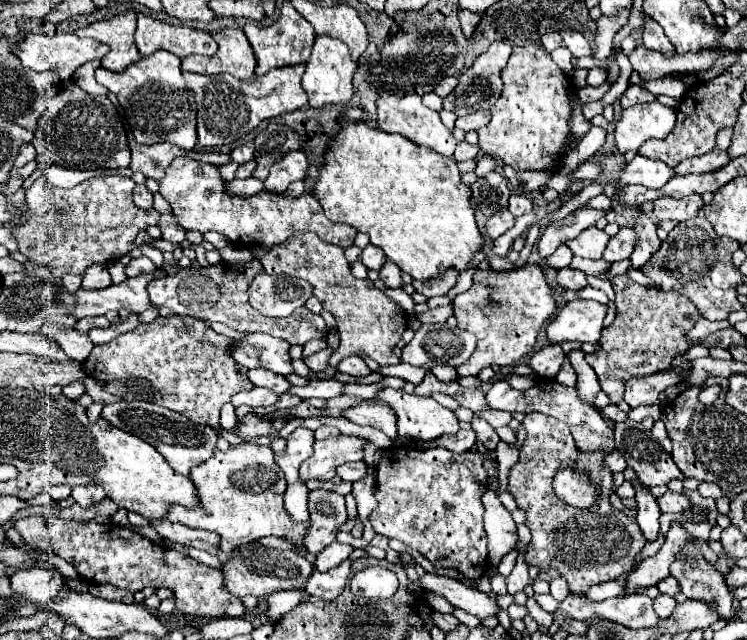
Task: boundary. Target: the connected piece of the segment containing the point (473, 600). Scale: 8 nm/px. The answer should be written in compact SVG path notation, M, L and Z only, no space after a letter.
M424 573L422 577L418 577L418 583L422 589L448 599L454 607L460 607L480 619L496 617L500 611L500 607L496 605L496 601L490 595L486 595L478 589L466 587L464 583L460 583L456 579L440 577L434 573Z

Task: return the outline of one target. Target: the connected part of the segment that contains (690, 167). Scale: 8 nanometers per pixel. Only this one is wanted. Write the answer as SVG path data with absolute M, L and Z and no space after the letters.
M710 151L702 157L694 157L694 159L686 159L676 167L678 175L686 175L686 173L712 173L720 167L724 167L728 163L728 155L726 151Z

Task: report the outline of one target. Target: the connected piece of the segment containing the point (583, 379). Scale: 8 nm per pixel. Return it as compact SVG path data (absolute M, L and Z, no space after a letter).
M572 351L572 353L570 353L570 361L572 361L572 365L574 365L574 369L576 369L576 375L578 375L576 387L578 387L580 399L592 403L594 395L600 391L596 373L592 371L592 367L588 367L588 363L586 363L582 351Z

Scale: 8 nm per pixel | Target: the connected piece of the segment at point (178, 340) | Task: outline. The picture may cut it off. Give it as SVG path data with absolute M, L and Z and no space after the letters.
M158 315L152 323L140 323L134 331L128 331L124 335L118 335L116 339L96 345L90 353L90 357L84 361L84 371L102 383L108 383L112 379L122 379L128 375L146 377L152 383L152 401L158 405L164 405L172 411L178 411L180 415L192 419L200 425L220 427L220 409L224 403L230 401L234 393L248 391L254 385L250 385L250 379L246 377L248 369L244 365L236 363L232 357L232 341L226 335L218 335L212 327L208 327L202 319L188 317L188 315Z

